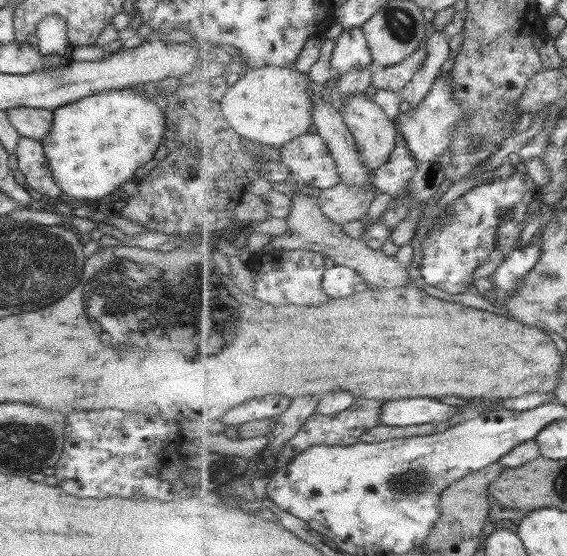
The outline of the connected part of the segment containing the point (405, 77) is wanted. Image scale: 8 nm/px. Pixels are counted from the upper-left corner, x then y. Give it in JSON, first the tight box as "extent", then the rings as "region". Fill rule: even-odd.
{"extent":[371,49,427,96],"region":[[[425,49],[418,50],[410,55],[408,59],[401,63],[395,64],[393,67],[378,67],[373,74],[371,84],[379,90],[391,90],[403,96],[405,86],[414,78],[414,75],[420,70],[424,64],[427,52]]]}

